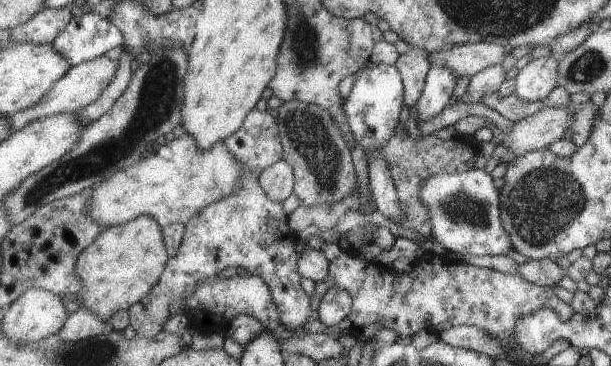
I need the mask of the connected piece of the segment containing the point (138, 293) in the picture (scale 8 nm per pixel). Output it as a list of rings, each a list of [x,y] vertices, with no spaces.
[[[142,215],[126,223],[106,227],[77,257],[74,271],[77,272],[78,279],[80,279],[80,291],[77,293],[80,299],[78,301],[80,301],[81,307],[92,311],[100,321],[107,323],[109,317],[116,311],[128,310],[153,289],[161,278],[162,271],[165,270],[166,262],[168,262],[168,256],[166,256],[162,243],[161,227],[152,217]]]

